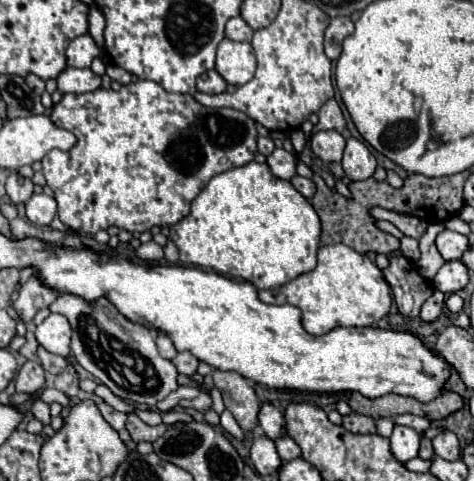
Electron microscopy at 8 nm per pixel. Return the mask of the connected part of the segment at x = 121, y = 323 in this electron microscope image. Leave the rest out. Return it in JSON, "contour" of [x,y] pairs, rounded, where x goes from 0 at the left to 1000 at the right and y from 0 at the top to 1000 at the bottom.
{"contour":[[[129,607],[103,644],[124,649],[146,665],[154,682],[150,732],[167,761],[205,782],[243,823],[327,848],[331,836],[340,836],[357,815],[373,807],[373,769],[365,753],[340,744],[331,732],[331,690],[323,682],[268,665],[226,620],[184,628],[171,615]]]}

